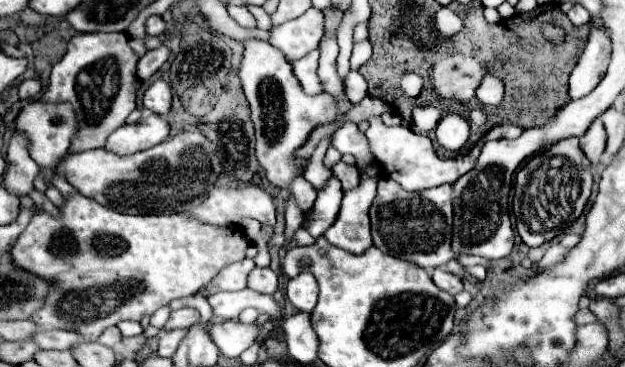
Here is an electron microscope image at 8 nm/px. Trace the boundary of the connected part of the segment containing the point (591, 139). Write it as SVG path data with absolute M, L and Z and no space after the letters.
M601 118L593 120L589 130L581 136L581 150L591 160L593 166L599 164L599 158L601 158L601 154L605 150L605 126L603 126Z

